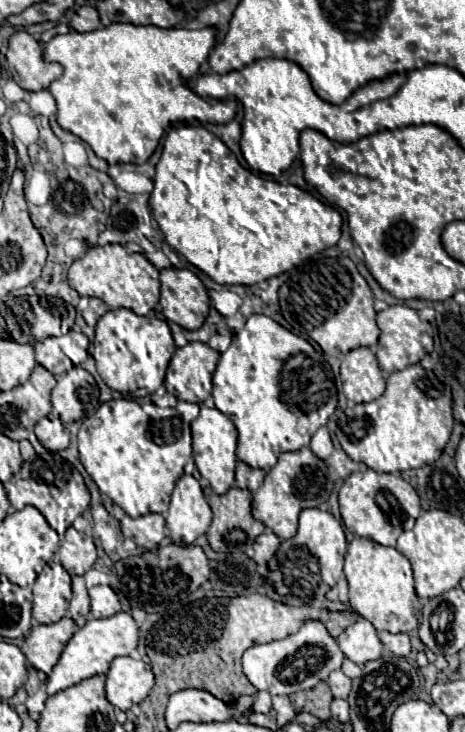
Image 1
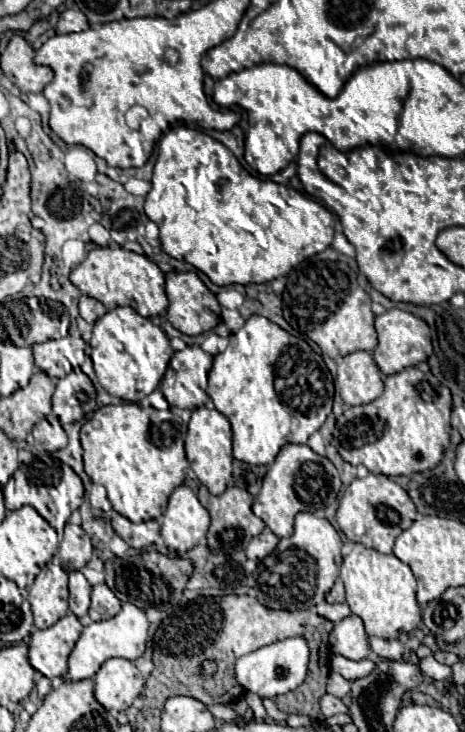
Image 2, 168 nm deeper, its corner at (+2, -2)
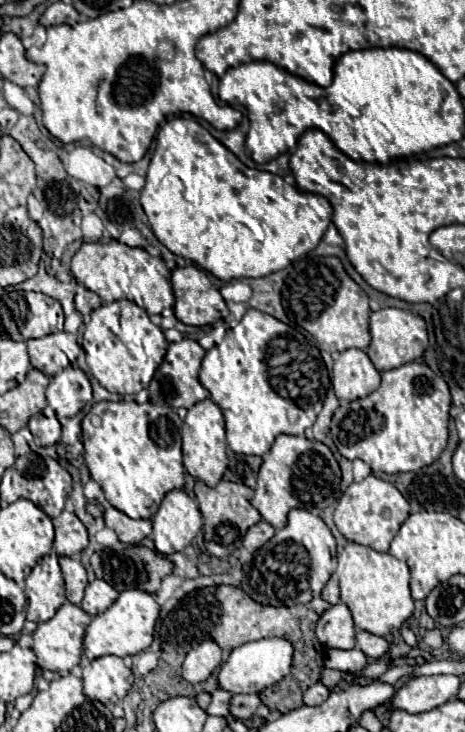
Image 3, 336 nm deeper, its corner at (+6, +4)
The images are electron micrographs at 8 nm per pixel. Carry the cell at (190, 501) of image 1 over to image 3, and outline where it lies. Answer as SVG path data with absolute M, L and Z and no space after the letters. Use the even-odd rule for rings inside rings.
M172 490L164 496L152 524L152 540L156 550L170 556L184 550L196 538L202 528L202 514L198 504L184 490Z

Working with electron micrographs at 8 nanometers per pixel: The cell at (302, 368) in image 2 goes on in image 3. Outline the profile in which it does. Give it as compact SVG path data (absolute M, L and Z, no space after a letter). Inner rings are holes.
M264 314L264 326L268 320L272 320L274 336L270 342L264 336L260 362L250 362L246 352L232 358L224 356L222 346L208 350L202 360L200 384L222 408L228 446L236 454L262 456L278 434L304 436L304 430L312 427L320 414L328 390L328 382L324 382L326 366L318 348L292 326Z

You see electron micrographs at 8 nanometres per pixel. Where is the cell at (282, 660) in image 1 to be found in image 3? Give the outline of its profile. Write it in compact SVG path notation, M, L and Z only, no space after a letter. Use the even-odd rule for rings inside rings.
M262 638L256 642L242 644L242 646L234 648L230 652L228 660L222 664L220 674L218 674L220 688L230 690L234 694L242 694L242 692L250 692L250 694L256 692L258 694L264 688L278 684L278 680L282 680L290 674L292 656L294 656L294 646L284 638Z

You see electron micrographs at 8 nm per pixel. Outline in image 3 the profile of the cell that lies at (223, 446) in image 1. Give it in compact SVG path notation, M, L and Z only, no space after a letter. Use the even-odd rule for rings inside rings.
M202 400L188 410L188 416L182 426L182 454L184 468L190 476L202 480L206 486L216 486L227 470L228 457L226 450L231 449L226 439L225 420L222 410L212 400Z

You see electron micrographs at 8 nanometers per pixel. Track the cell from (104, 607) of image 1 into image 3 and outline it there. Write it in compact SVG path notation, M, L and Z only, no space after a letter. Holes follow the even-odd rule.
M94 580L86 586L86 594L84 594L84 600L82 600L82 610L88 612L90 616L96 616L104 610L108 610L114 600L118 598L118 592L104 580Z

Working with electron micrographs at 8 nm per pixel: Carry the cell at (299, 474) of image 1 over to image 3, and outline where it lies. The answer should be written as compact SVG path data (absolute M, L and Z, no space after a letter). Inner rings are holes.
M276 436L270 452L264 454L264 462L258 472L258 484L254 498L250 500L260 516L276 530L286 526L288 512L292 508L322 510L340 498L340 468L330 448L322 442L308 440L304 436Z

